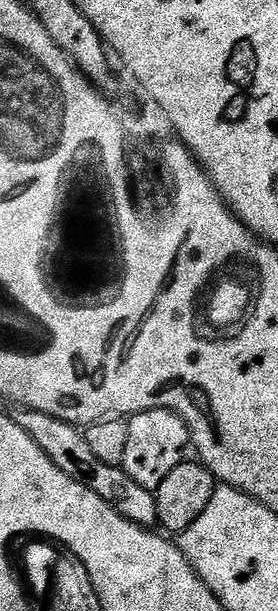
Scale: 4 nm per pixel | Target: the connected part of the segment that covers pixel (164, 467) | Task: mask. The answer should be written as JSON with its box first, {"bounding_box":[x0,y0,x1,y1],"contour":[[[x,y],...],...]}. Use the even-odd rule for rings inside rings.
{"bounding_box":[123,409,190,491],"contour":[[[151,409],[141,413],[131,414],[127,418],[128,434],[126,435],[126,459],[123,463],[124,473],[134,483],[155,491],[178,467],[186,460],[187,451],[190,449],[190,438],[188,436],[188,424],[174,411],[169,409]]]}

